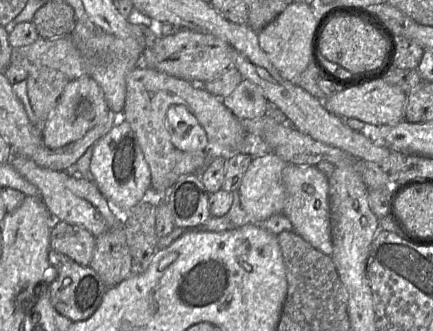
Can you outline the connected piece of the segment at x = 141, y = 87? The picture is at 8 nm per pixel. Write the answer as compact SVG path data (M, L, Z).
M136 67L131 70L126 76L126 97L121 111L122 120L129 123L133 130L150 169L151 185L155 190L149 188L144 200L156 205L165 200L165 193L161 192L165 188L165 177L174 168L181 153L171 143L165 126L166 113L174 105L187 108L202 126L208 139L206 151L211 157L228 160L241 154L241 146L247 134L241 120L223 105L222 99L208 93L202 85L178 79L151 68Z

